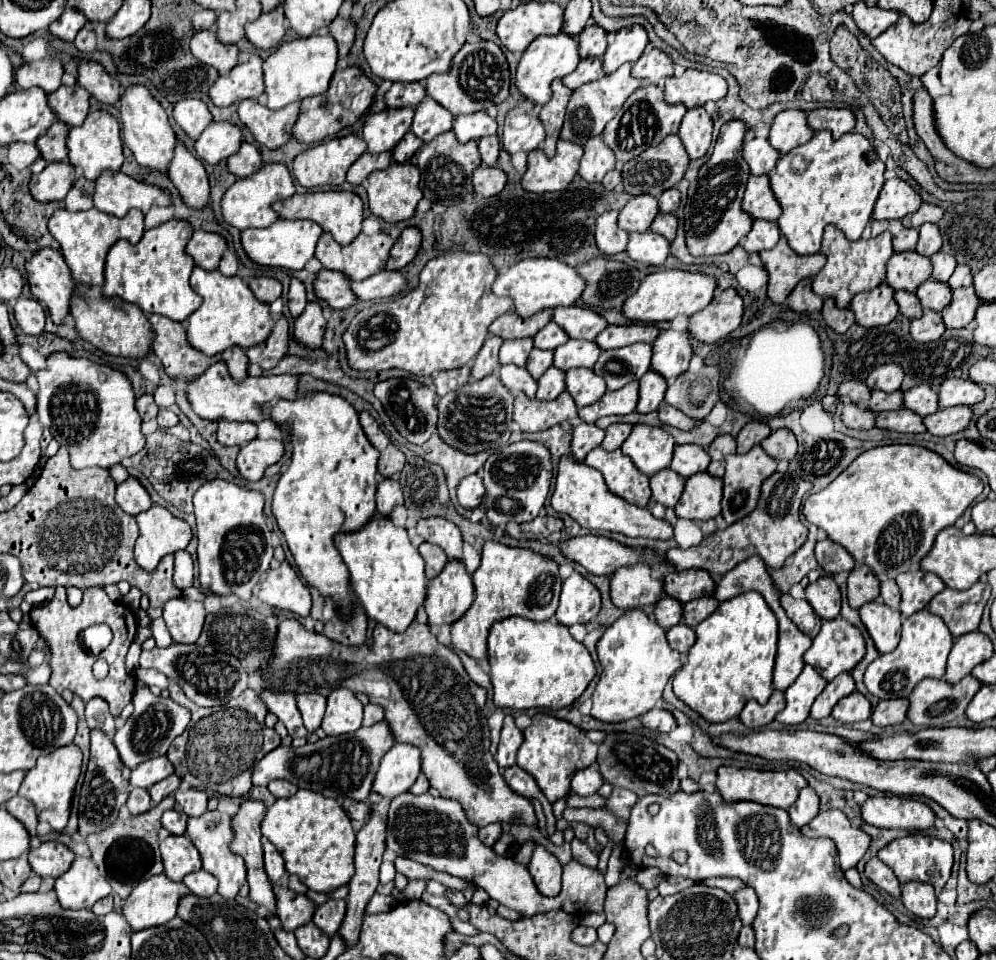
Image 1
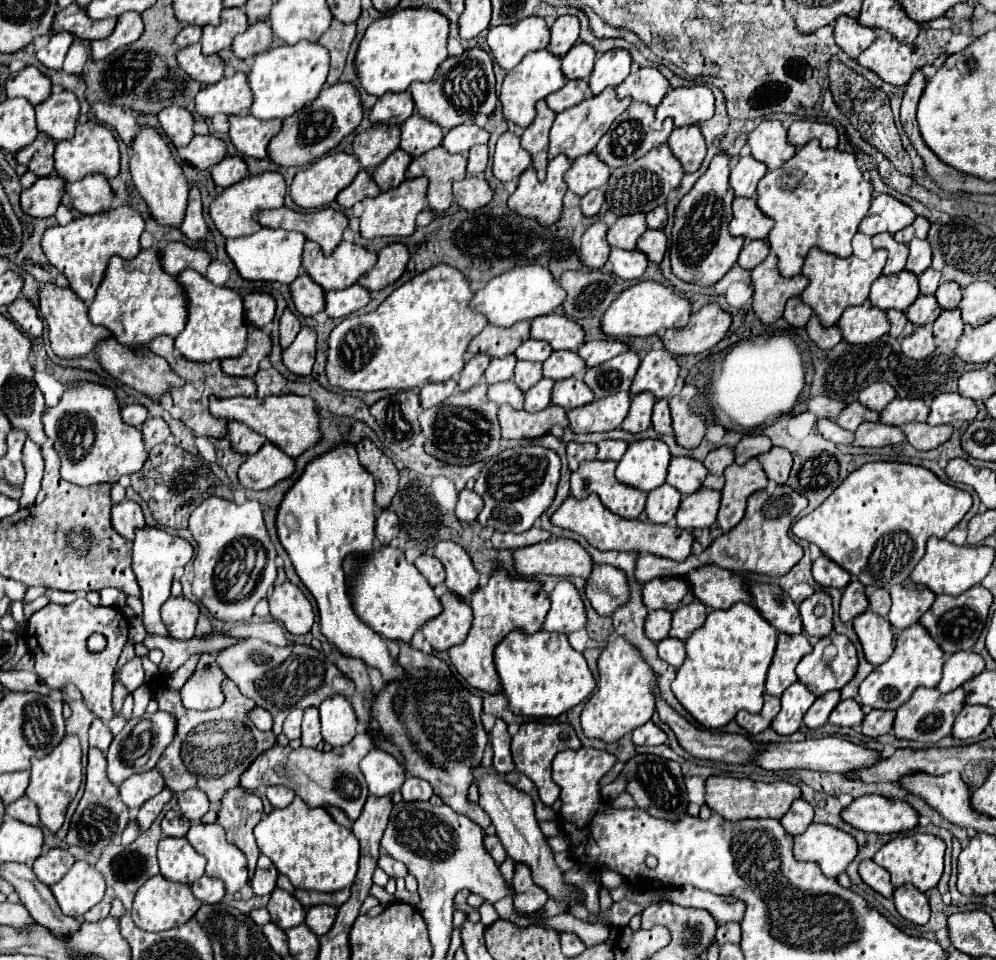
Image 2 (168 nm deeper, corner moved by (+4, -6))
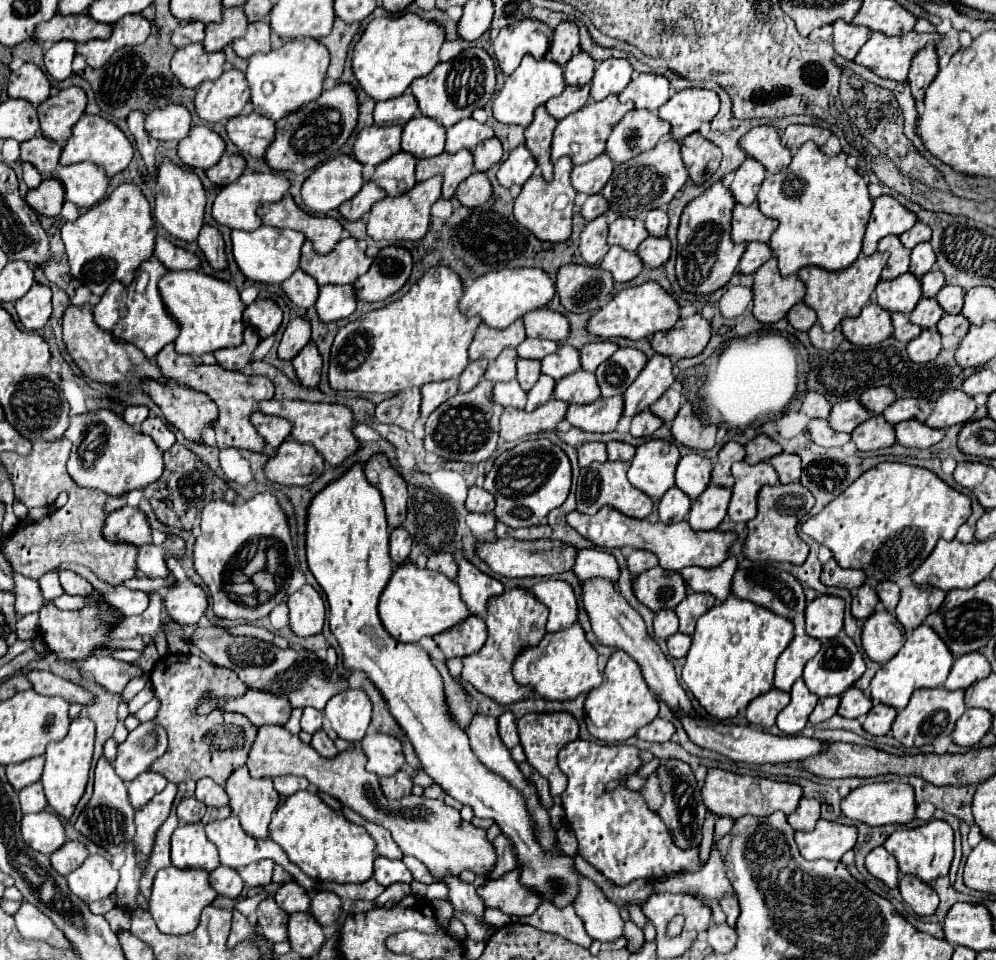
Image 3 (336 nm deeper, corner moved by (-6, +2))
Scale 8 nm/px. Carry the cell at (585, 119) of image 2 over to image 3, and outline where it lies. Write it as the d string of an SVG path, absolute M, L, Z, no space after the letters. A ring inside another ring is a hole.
M610 94L608 98L600 100L600 102L592 102L586 104L584 108L572 112L570 116L566 116L564 120L558 122L556 130L554 130L554 142L552 142L552 162L556 162L562 156L570 156L574 164L584 164L590 162L592 158L596 158L598 154L604 152L606 140L612 132L612 128L622 120L622 116L626 112L630 112L634 108L632 102L622 104L618 100L616 94Z

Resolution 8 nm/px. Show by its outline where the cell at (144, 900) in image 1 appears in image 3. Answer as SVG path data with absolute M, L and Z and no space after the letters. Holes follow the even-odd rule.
M174 866L164 868L156 874L154 886L152 886L152 896L148 900L148 912L152 920L156 922L160 932L166 934L188 934L196 928L202 910L212 904L212 900L218 894L214 888L208 884L208 872L200 870L178 870Z

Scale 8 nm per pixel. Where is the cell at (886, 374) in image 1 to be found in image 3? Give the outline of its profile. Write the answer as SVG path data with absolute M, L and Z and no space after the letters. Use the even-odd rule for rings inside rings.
M878 386L878 388L870 388L868 392L864 392L860 396L860 400L864 402L866 408L870 408L874 414L882 414L886 406L890 406L896 400L896 392L888 386Z

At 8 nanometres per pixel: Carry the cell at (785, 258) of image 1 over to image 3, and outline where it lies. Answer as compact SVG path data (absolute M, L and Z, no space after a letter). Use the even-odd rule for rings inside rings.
M772 256L766 264L762 264L760 270L756 270L754 274L754 318L764 322L764 324L774 324L778 322L780 318L784 318L788 314L788 310L798 304L802 298L804 298L804 292L806 292L806 286L804 282L792 274L792 276L782 276L778 272L778 260L776 256Z

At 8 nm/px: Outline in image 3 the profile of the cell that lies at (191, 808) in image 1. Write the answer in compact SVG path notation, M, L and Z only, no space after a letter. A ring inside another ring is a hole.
M202 778L196 782L196 798L204 802L206 806L226 806L228 796L224 792L224 786L216 784L210 778Z

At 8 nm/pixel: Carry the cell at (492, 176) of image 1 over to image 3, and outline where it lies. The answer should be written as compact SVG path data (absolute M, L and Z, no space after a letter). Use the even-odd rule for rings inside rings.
M474 172L456 190L456 198L460 200L460 204L468 208L476 208L484 204L490 196L492 196L492 184L484 172Z

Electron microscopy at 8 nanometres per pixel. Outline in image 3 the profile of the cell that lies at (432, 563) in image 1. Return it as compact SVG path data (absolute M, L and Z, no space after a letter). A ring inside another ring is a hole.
M446 552L432 554L432 556L428 558L426 568L442 572L442 574L444 574L444 576L448 576L450 580L454 580L454 578L456 578L456 574L458 574L458 566L456 566L456 562L454 562L454 556L452 556L452 554L446 554Z

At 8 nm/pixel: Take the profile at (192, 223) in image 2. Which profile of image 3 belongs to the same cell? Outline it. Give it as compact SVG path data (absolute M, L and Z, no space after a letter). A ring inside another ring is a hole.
M204 224L200 230L200 236L198 236L198 246L214 268L226 268L224 240L222 240L222 234L218 228Z

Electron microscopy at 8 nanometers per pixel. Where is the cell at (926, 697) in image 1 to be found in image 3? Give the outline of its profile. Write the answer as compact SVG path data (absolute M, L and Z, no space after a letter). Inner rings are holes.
M920 688L918 692L912 694L912 700L904 710L898 712L894 724L892 724L892 734L894 738L904 744L904 746L924 746L932 744L940 736L950 736L954 732L956 720L964 714L964 690L946 690L946 688Z

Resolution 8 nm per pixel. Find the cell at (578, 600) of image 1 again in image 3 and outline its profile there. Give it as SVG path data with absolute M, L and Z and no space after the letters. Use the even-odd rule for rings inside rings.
M546 580L538 582L532 592L536 594L538 600L542 600L548 610L548 624L546 632L556 632L556 630L566 630L578 620L578 602L574 588L564 582L564 580Z

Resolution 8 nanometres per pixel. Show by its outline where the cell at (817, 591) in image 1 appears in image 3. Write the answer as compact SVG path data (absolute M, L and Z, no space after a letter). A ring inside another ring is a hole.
M822 594L806 606L806 632L812 638L834 638L844 624L844 600Z

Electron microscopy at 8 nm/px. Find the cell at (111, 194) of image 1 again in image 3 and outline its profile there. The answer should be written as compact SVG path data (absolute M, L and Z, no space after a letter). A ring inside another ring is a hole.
M84 162L84 164L72 164L64 166L60 172L54 174L64 186L66 200L74 202L76 206L92 208L106 196L106 188L110 178L106 176L104 168Z

